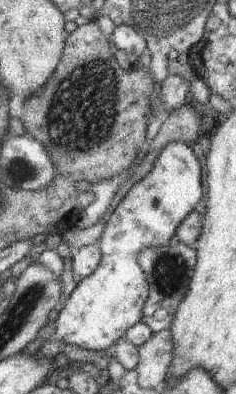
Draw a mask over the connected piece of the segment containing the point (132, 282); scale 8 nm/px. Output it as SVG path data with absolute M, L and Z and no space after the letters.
M180 141L167 144L154 161L152 170L125 192L125 197L106 221L103 236L97 244L102 253L101 264L95 272L77 284L69 299L64 302L64 308L59 311L58 317L54 318L56 328L54 338L66 345L75 345L92 351L104 351L120 340L135 324L138 324L142 318L149 290L145 274L137 262L137 254L151 246L168 244L181 222L193 212L201 198L203 198L201 166L191 147Z

